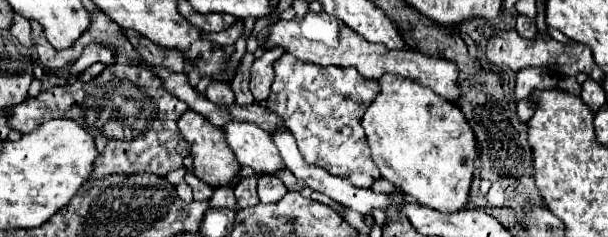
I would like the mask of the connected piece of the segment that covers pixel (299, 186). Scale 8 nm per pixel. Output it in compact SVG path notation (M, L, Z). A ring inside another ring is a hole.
M287 168L285 170L279 170L279 172L275 172L275 176L277 178L281 178L283 180L283 184L289 188L289 190L297 190L297 192L301 192L301 190L305 190L305 186L303 186L303 182L301 180L297 180Z

